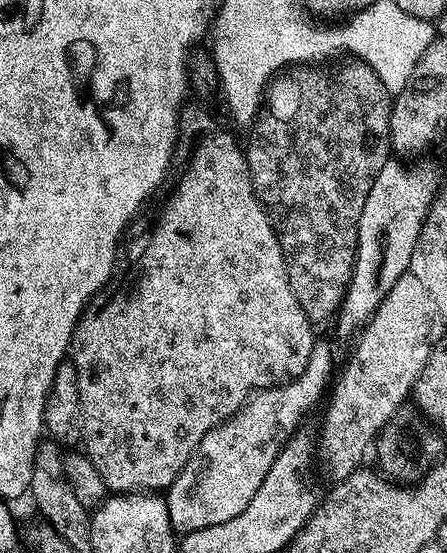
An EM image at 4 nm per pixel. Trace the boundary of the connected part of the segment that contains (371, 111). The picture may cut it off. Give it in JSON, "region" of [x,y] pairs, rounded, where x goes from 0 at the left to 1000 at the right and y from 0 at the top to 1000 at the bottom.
{"region":[[[776,108],[752,134],[729,134],[723,123],[707,123],[696,116],[671,116],[649,121],[606,143],[588,172],[584,197],[559,237],[562,259],[548,264],[553,309],[562,313],[562,331],[570,336],[570,347],[579,353],[582,365],[597,376],[597,385],[611,396],[611,407],[624,425],[624,439],[638,463],[642,497],[655,535],[682,557],[687,573],[698,584],[714,586],[732,573],[747,570],[767,552],[767,539],[776,532],[776,517],[785,512],[785,501],[794,490],[794,461],[803,456],[803,400],[808,383],[817,376],[817,362],[826,354],[830,336],[839,322],[852,311],[852,304],[877,284],[875,260],[875,193],[877,172],[857,157],[857,146],[834,130],[834,123],[801,108]]]}

